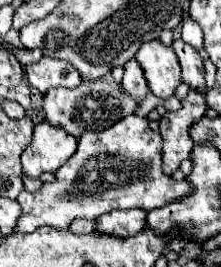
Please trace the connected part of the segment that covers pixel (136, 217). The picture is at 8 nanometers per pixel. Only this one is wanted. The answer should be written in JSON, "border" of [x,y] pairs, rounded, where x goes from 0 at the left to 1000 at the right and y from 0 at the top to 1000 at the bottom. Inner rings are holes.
{"border":[[[593,783],[593,790],[502,790],[439,820],[448,873],[502,873],[529,888],[593,888],[656,850],[665,790]]]}

